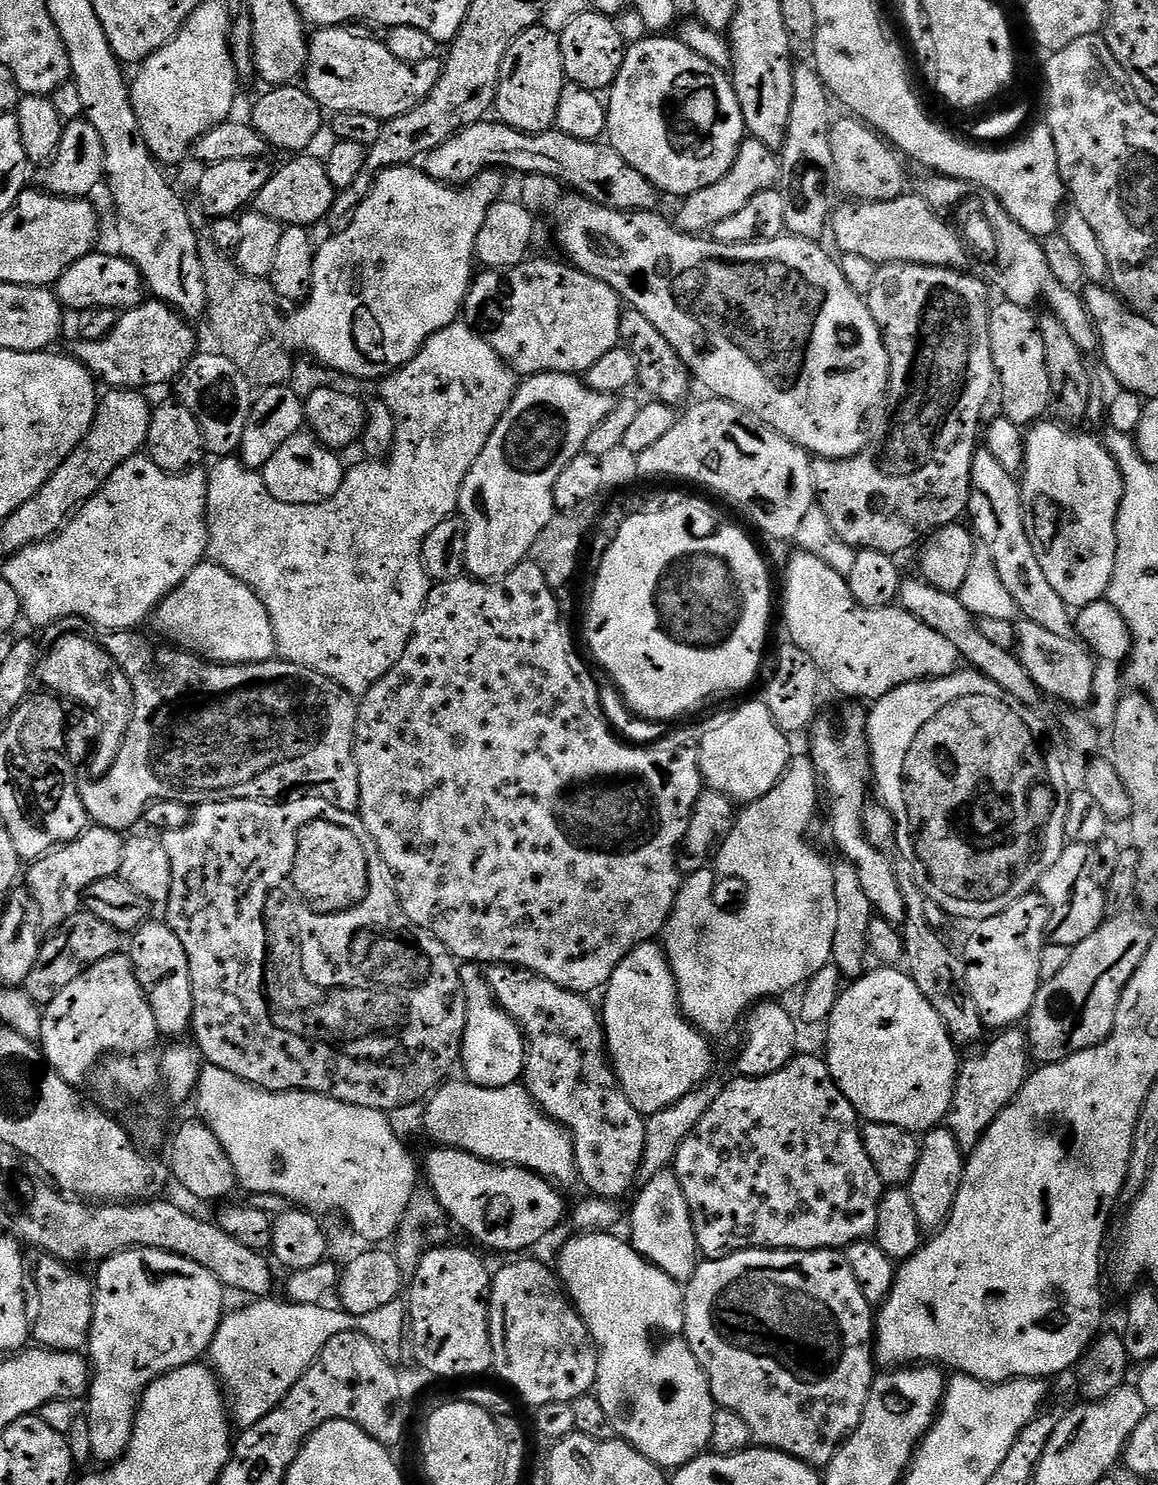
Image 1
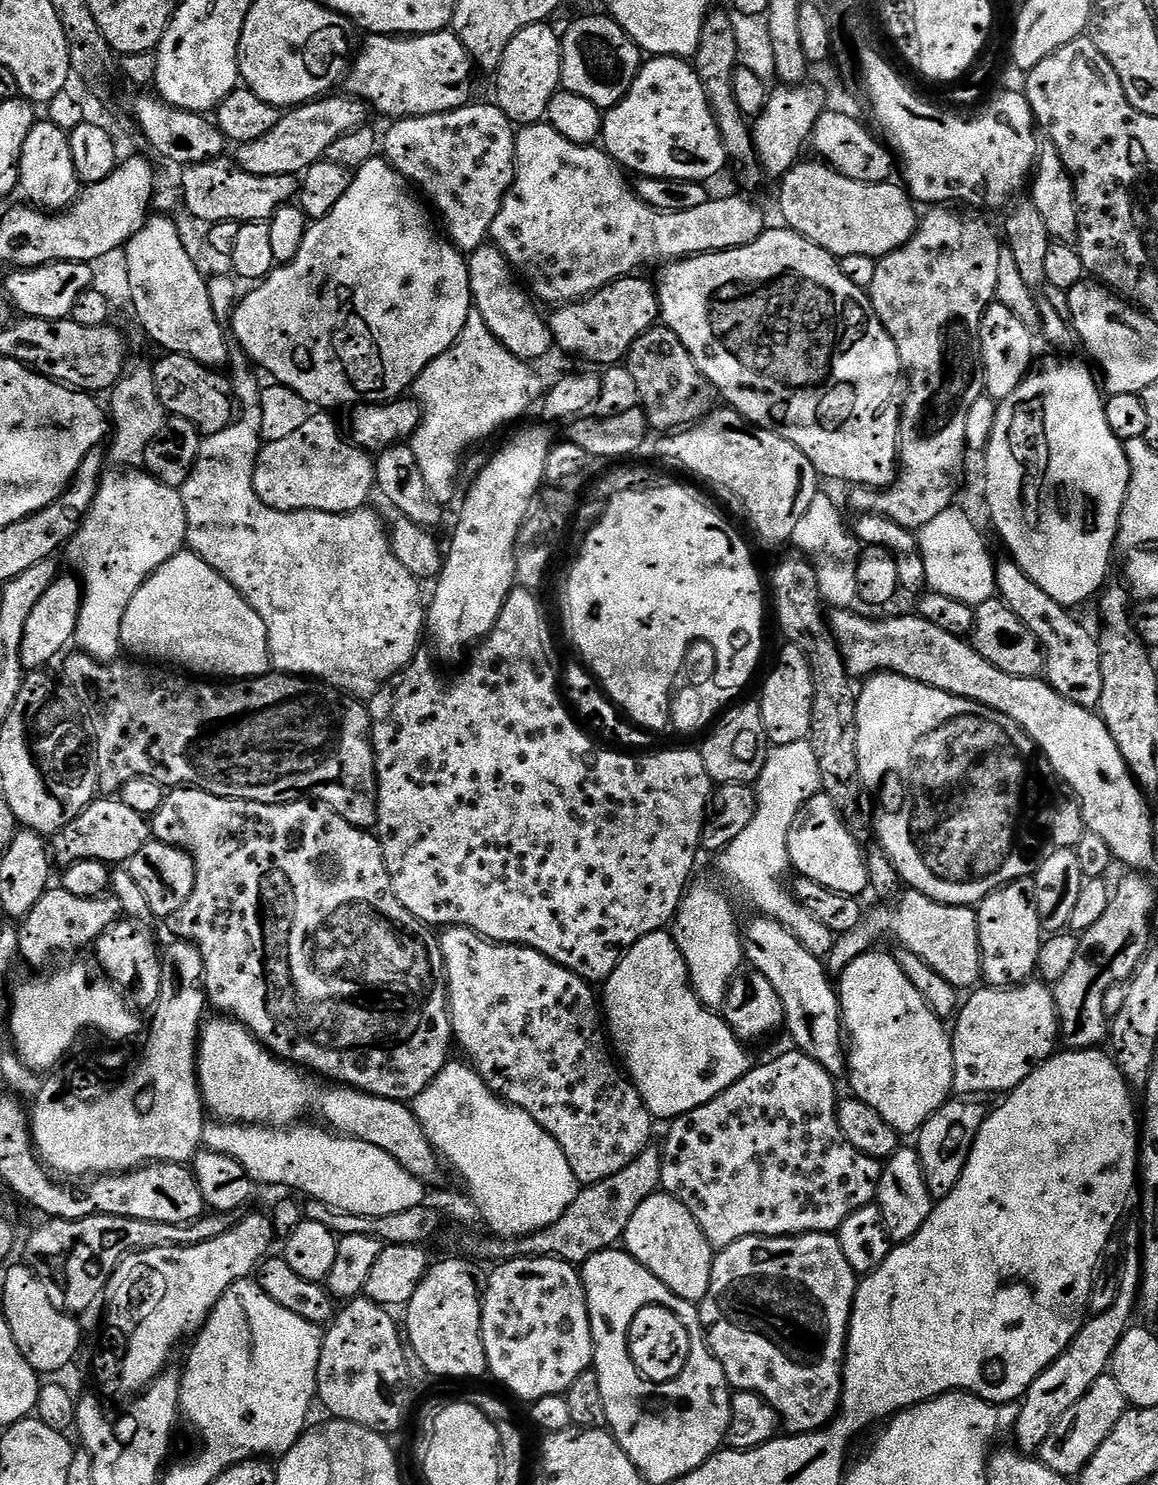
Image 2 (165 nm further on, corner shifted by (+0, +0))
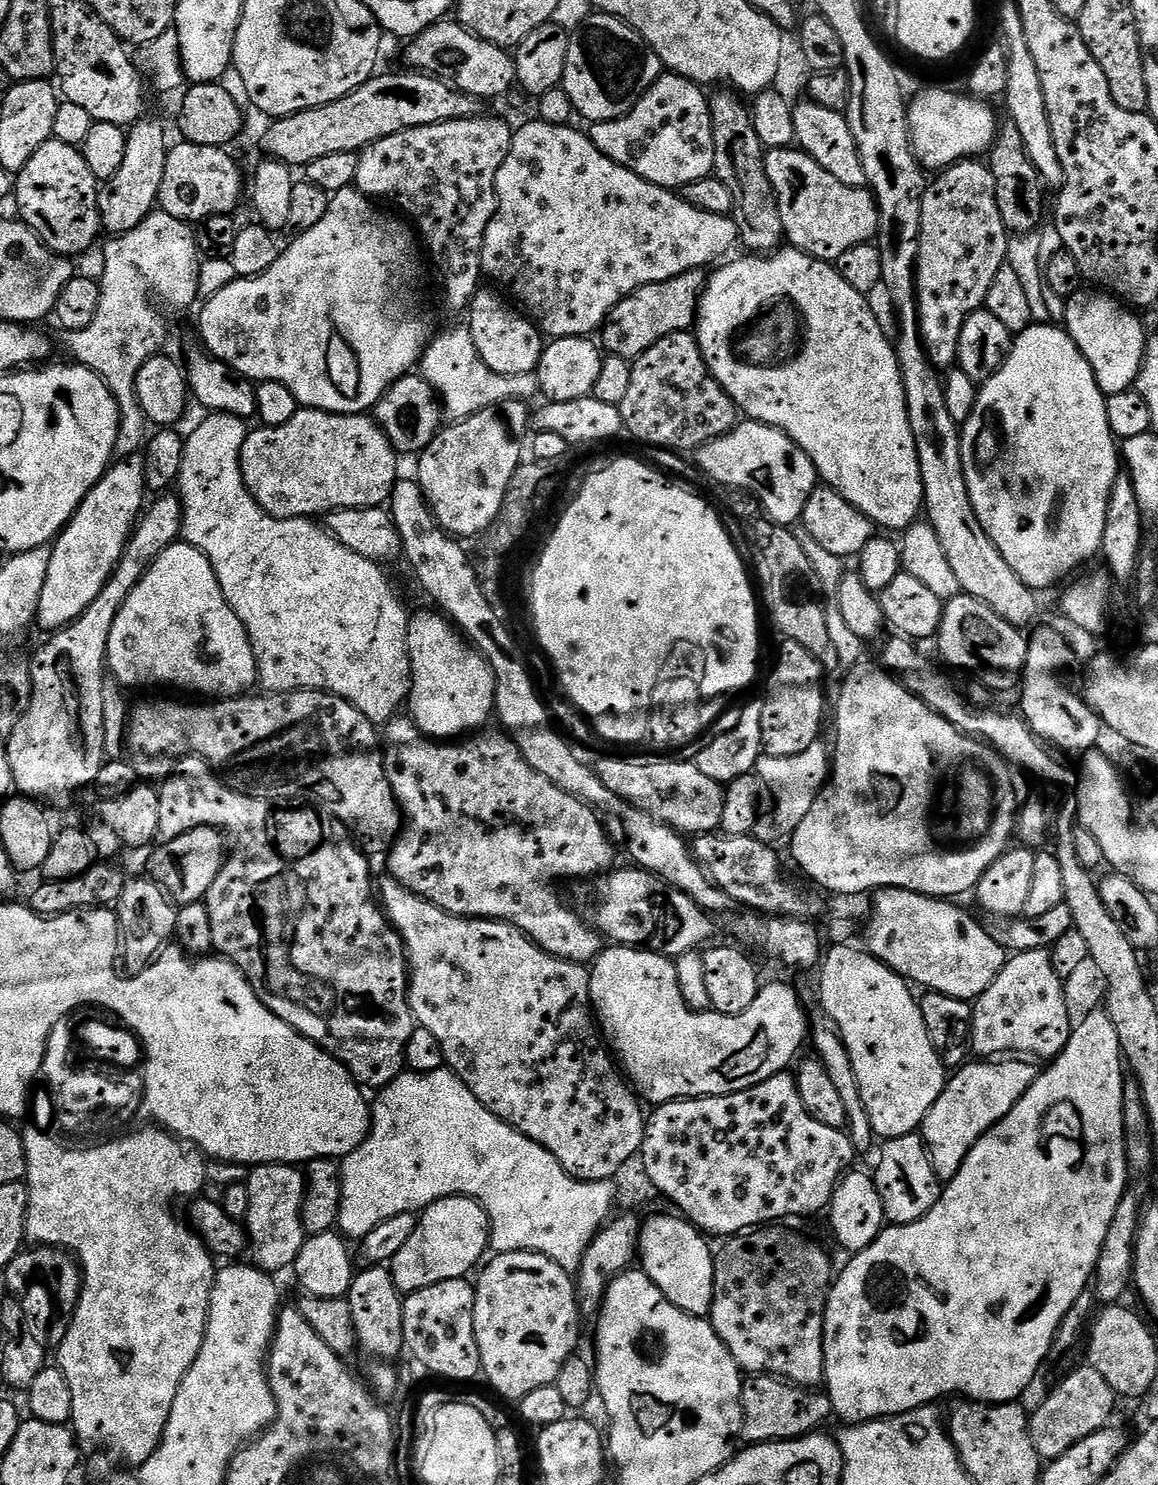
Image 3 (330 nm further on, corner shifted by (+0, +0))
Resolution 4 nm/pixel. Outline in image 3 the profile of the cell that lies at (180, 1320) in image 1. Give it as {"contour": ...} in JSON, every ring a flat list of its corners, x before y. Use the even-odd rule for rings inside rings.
{"contour":[[258,1164,249,1172,252,1173,246,1177,248,1193,250,1194,250,1210,246,1217,246,1231,250,1241,250,1256,252,1252,251,1263,262,1272,277,1274,276,1272,282,1271,283,1268,291,1269,295,1265,306,1239,302,1218,300,1217,306,1176,294,1164]]}

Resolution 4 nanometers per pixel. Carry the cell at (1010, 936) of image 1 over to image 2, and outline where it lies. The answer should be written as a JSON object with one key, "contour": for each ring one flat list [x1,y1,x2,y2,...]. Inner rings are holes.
{"contour":[[1025,878,1022,880,1015,880,1006,886,1002,886,998,890,991,892,988,897,980,901,976,908,976,921,978,922,978,934,980,935,980,971,983,979,987,981,991,987,994,988,1011,988,1013,984,1022,984,1033,979,1036,972,1036,963,1038,962,1038,950,1040,949,1040,941,1042,939,1042,929,1040,927,1040,919,1038,918,1038,910,1036,909,1036,902,1033,897,1036,895,1035,879]]}

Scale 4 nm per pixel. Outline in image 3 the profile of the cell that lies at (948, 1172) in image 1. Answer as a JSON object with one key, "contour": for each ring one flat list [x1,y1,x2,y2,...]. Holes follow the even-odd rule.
{"contour":[[1000,1058,995,1062,976,1062,980,1064,965,1063,963,1066,955,1069,947,1077,942,1094,934,1106,930,1106,930,1114,926,1114,922,1125,922,1135,924,1138,924,1147,928,1150,928,1157,934,1166,934,1174,941,1182,947,1182,955,1178,962,1162,966,1162,966,1154,970,1154,973,1146,990,1131,996,1124,1000,1123,1014,1106,1030,1090,1030,1086,1035,1082,1038,1075,1038,1068,1032,1064,1027,1064,1024,1058]]}

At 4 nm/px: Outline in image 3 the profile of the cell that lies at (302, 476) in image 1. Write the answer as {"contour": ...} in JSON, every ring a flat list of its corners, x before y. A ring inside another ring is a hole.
{"contour":[[304,408,282,426,260,426,257,432,256,429,249,431,240,455,244,485,262,510,280,520,323,518,329,512,343,508,378,508,387,505,398,479,398,453,388,441,387,432,372,418,368,414,343,416,320,412,317,408]]}

